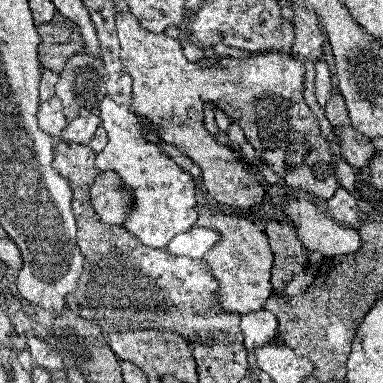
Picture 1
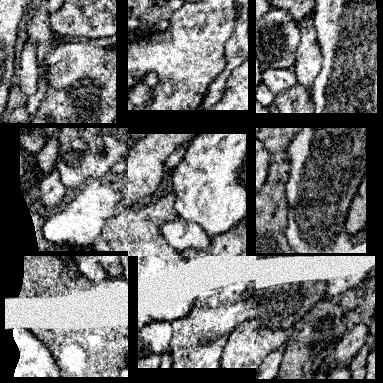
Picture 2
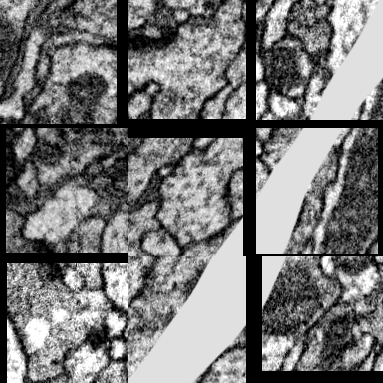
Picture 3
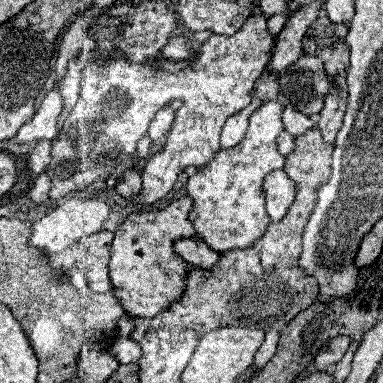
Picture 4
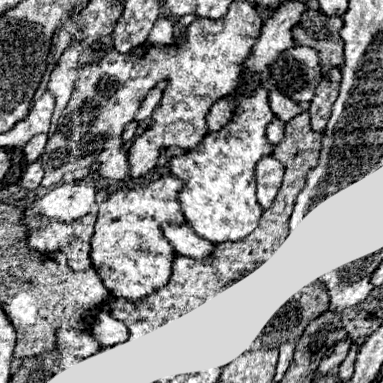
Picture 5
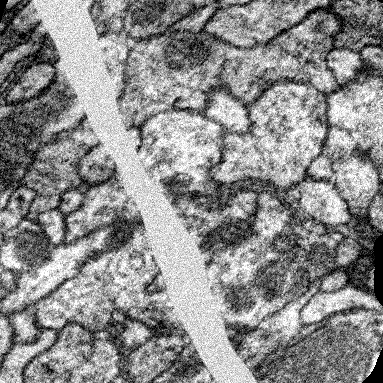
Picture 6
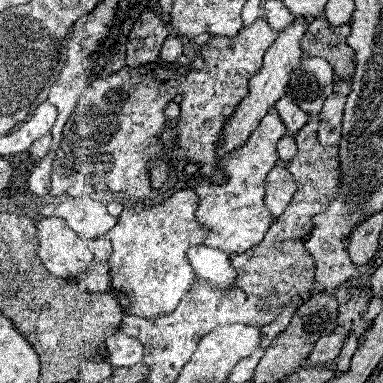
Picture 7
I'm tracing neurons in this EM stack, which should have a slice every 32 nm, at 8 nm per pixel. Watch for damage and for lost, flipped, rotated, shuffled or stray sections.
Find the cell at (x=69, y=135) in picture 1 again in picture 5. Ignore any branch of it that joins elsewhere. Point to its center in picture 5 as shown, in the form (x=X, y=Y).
(x=284, y=109)

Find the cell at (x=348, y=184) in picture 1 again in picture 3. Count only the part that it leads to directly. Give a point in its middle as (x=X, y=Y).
(x=23, y=145)

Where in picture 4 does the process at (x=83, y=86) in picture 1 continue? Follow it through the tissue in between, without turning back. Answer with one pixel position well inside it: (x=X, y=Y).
(x=304, y=87)

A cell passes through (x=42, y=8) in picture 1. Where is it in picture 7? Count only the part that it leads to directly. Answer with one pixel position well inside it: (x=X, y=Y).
(x=340, y=10)

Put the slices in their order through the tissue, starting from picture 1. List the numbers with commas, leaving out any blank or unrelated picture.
1, 2, 3, 4, 5, 6, 7

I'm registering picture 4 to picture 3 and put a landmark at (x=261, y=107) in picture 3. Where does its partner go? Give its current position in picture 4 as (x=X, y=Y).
(x=276, y=125)

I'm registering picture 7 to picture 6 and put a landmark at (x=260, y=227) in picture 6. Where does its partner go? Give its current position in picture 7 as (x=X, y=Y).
(x=134, y=162)

